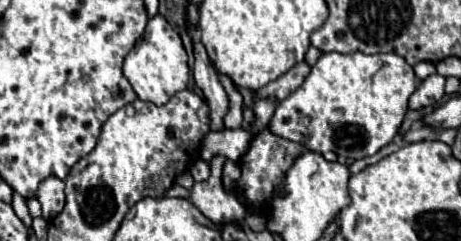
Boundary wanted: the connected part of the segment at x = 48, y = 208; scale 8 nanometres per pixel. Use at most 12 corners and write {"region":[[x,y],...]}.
{"region":[[55,176],[41,182],[37,200],[45,220],[65,206],[65,182]]}

